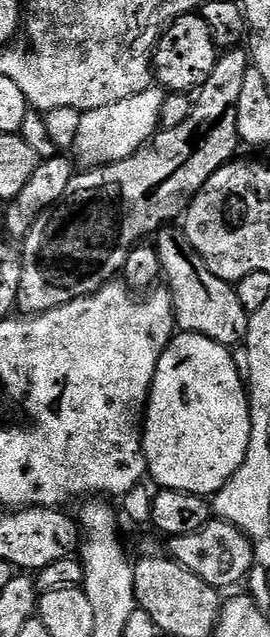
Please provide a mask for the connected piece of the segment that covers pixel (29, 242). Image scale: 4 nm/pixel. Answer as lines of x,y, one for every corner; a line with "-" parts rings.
246,49
223,50
217,60
217,68
213,68
213,76
199,87
189,116
181,120
177,128
160,129
146,146
125,160
76,173
65,196
43,211
31,225
26,238
22,239
23,267
18,309
24,315
43,314
61,304
89,296
107,285
122,271
125,260
129,260
129,252
146,239
143,238
146,234
154,235
164,226
174,223
186,211
205,180
236,157
235,149
241,146
237,132
237,100
248,69

